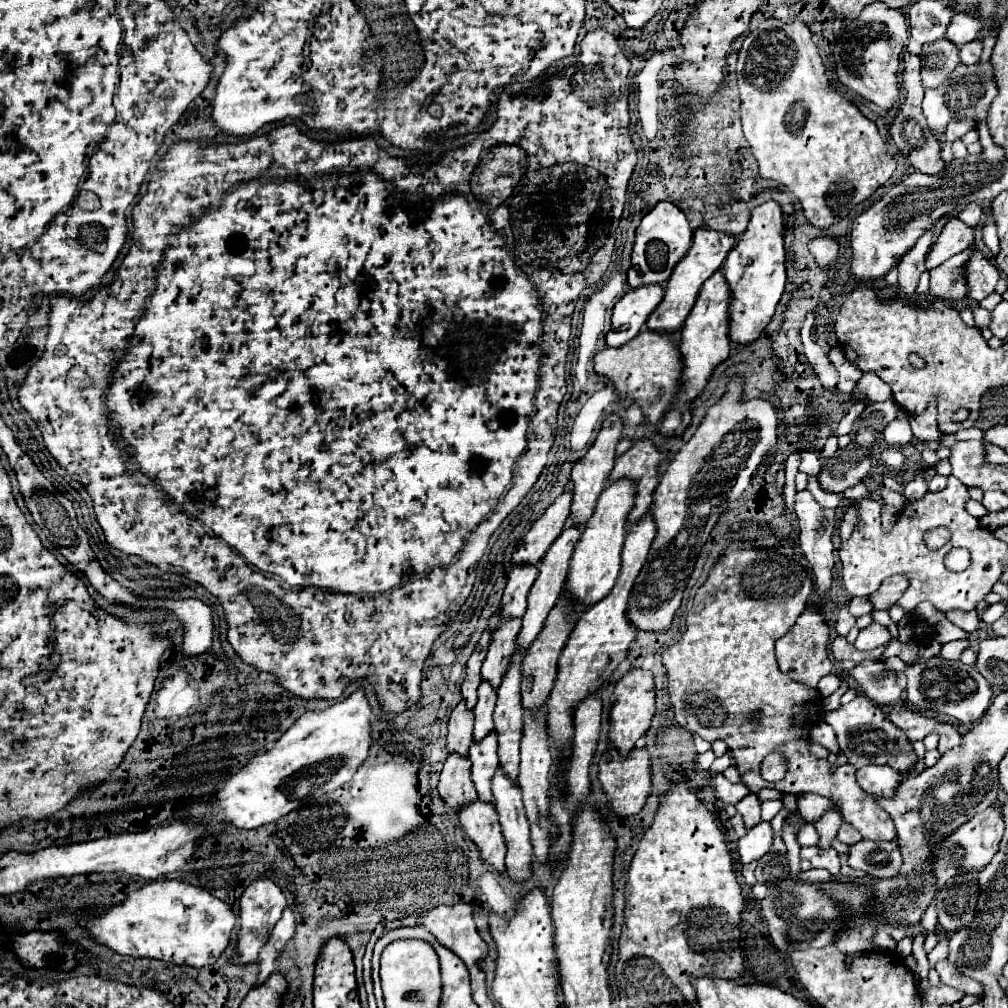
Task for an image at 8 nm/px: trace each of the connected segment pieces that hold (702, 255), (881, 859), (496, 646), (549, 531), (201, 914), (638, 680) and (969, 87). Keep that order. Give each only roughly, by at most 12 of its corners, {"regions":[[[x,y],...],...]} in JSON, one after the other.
{"regions":[[[697,228],[649,330],[675,332],[735,236]],[[861,840],[849,864],[873,878],[901,872],[897,842]],[[521,618],[493,632],[483,678],[497,688],[515,650]],[[563,492],[533,522],[515,564],[537,564],[563,532],[573,492]],[[155,880],[89,920],[119,954],[203,968],[235,912],[179,880]],[[653,674],[615,686],[609,740],[627,756],[655,714]],[[959,64],[925,90],[939,138],[951,120],[985,120],[997,86],[991,64]]]}

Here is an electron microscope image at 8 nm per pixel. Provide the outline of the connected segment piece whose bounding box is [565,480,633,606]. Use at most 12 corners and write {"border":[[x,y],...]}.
{"border":[[633,482],[609,484],[575,546],[567,592],[605,598],[621,568]]}

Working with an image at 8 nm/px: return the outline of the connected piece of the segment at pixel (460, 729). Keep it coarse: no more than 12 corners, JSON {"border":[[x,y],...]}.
{"border":[[461,700],[447,722],[447,750],[467,756],[473,710]]}

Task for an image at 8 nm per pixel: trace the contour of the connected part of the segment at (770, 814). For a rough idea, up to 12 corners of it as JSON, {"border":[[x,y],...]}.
{"border":[[767,800],[761,804],[763,820],[775,818],[779,814],[779,800]]}

